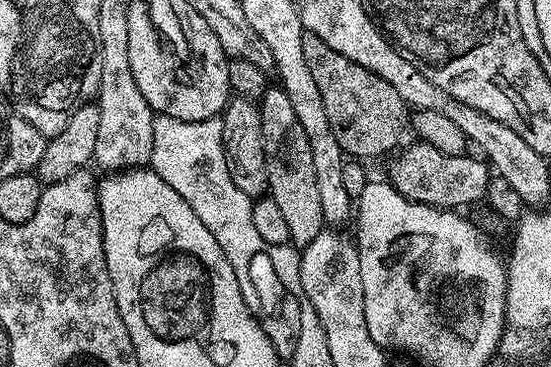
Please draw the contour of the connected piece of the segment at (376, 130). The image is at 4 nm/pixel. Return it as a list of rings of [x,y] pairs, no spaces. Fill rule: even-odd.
[[[309,33],[304,37],[304,57],[320,88],[320,97],[324,97],[324,110],[328,113],[332,133],[336,133],[336,141],[340,141],[347,156],[374,159],[385,151],[393,152],[403,142],[402,130],[408,127],[408,108],[400,93],[396,93],[388,81],[364,69],[364,65],[348,61],[344,53],[336,53],[332,45],[324,45],[320,37]]]

